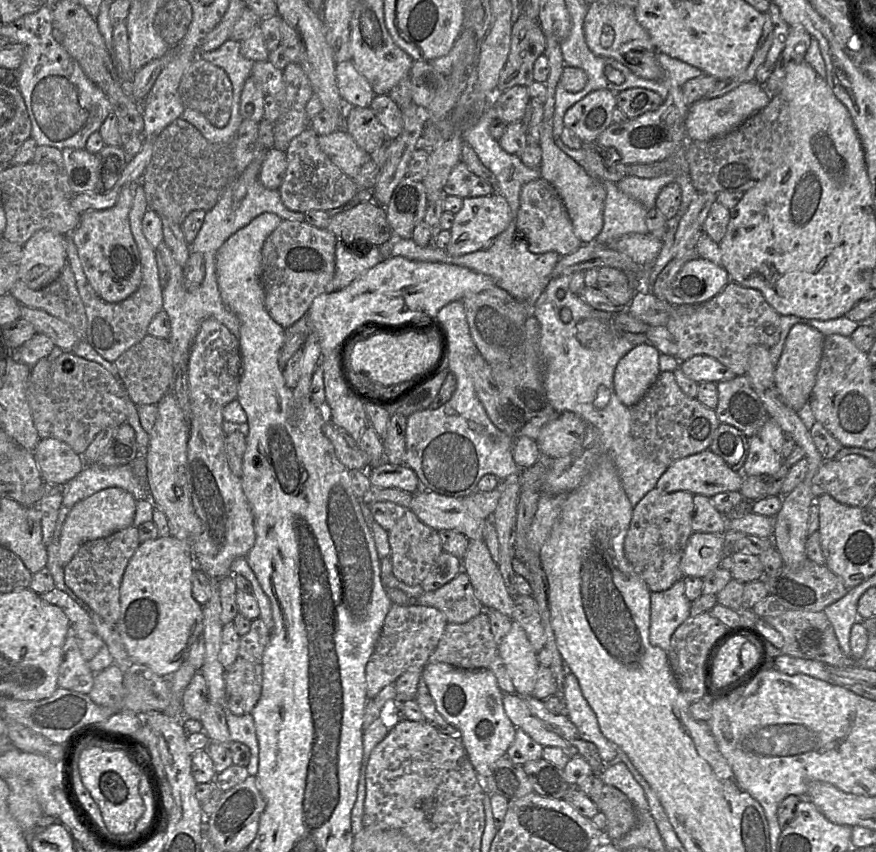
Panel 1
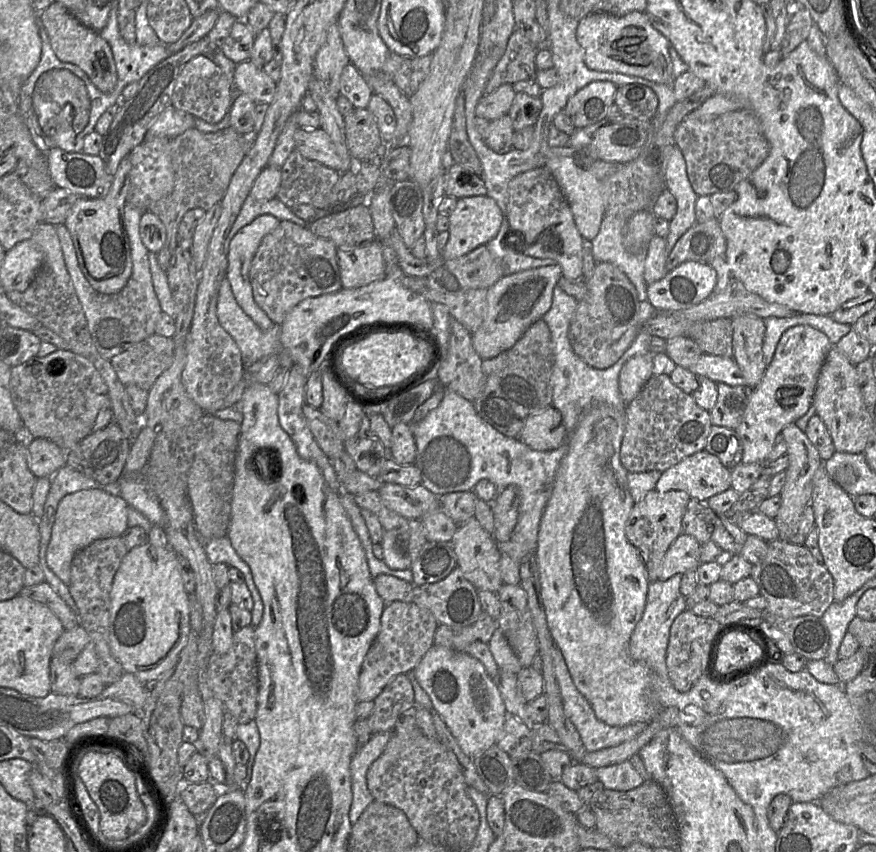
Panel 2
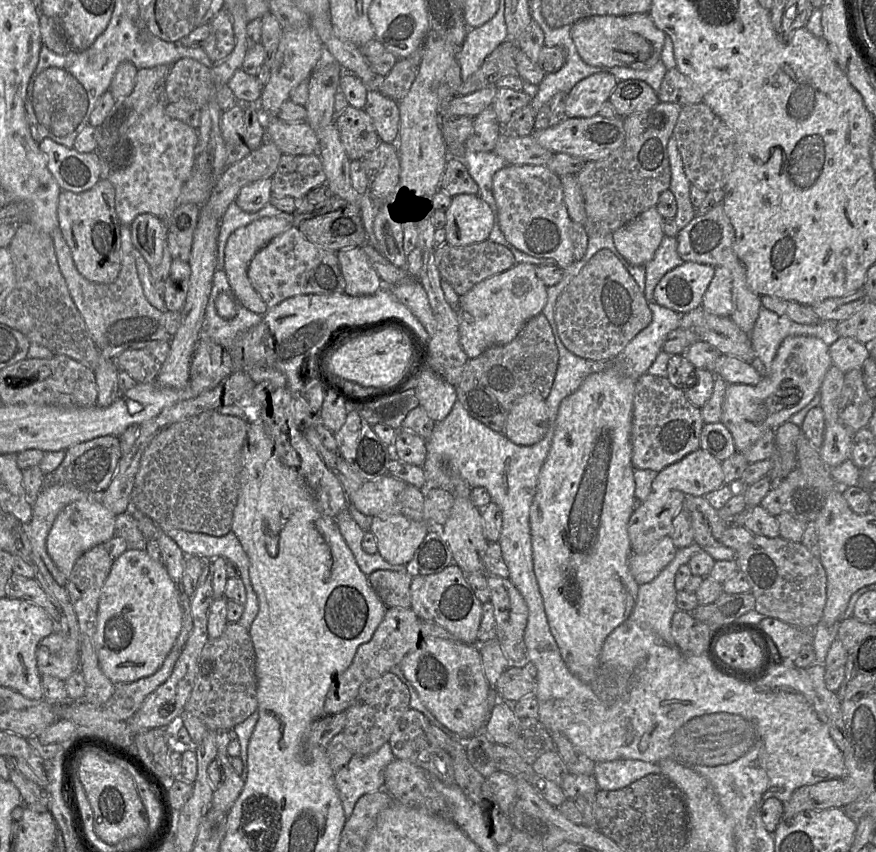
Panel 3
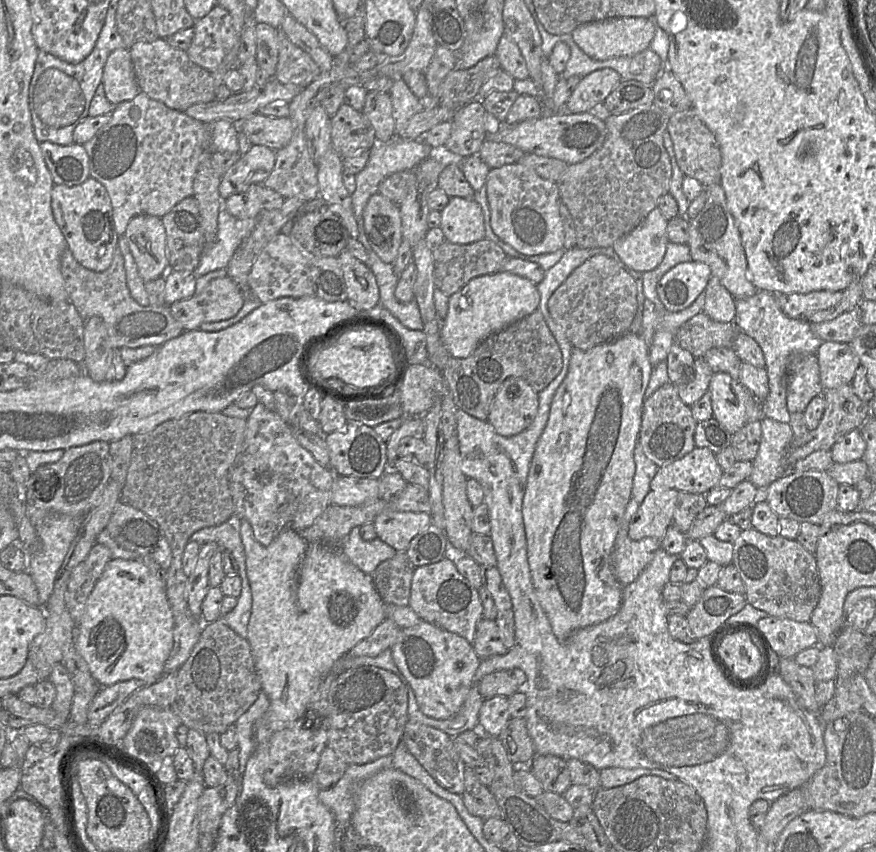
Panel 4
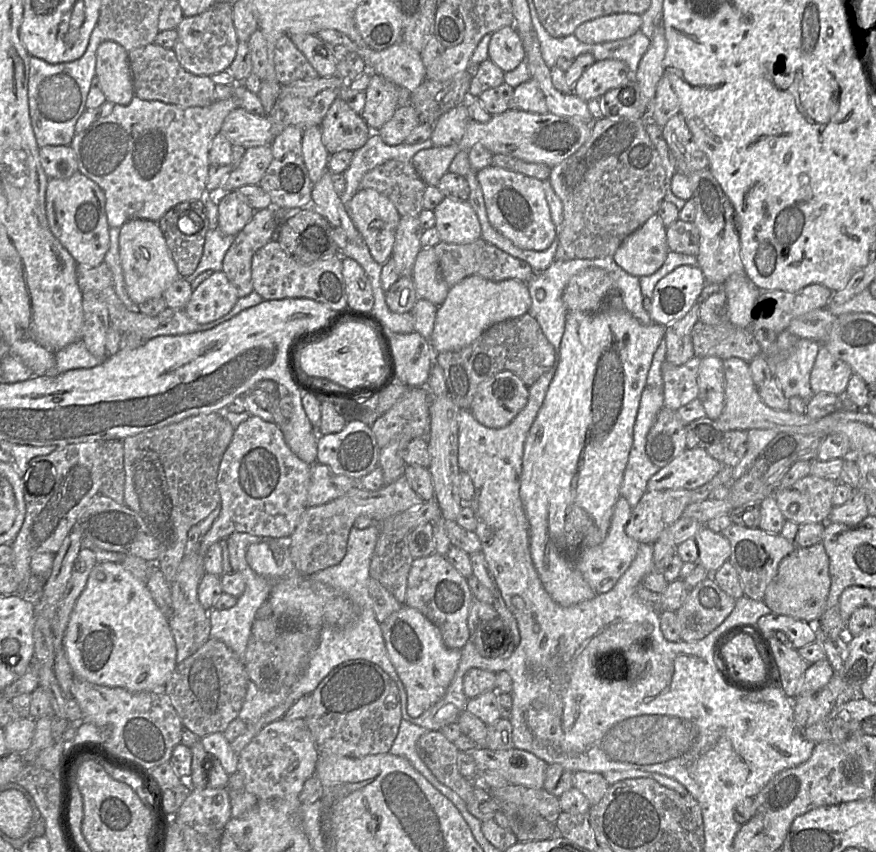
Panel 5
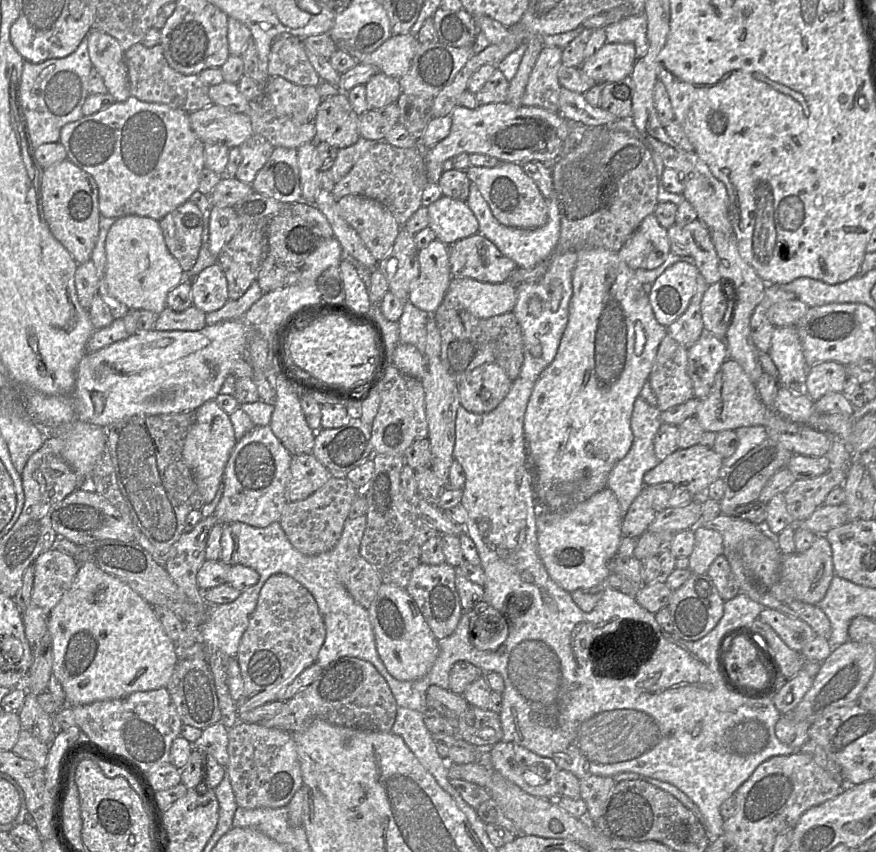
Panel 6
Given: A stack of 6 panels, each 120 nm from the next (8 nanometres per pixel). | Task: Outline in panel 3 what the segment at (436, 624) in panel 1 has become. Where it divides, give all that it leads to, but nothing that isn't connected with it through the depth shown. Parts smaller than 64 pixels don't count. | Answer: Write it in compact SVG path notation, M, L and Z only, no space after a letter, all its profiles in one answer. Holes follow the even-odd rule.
M387 608L384 618L372 638L358 647L350 666L330 686L324 702L324 713L335 715L344 712L355 701L362 684L399 666L401 661L423 639L420 634L421 621L411 608Z

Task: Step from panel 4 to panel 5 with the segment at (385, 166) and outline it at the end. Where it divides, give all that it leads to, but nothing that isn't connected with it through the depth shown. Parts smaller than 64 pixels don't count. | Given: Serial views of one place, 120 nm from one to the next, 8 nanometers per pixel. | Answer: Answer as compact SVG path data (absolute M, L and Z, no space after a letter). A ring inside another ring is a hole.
M373 131L367 142L353 152L349 168L344 172L346 189L341 196L342 202L349 204L350 200L360 189L363 176L373 168L389 160L410 162L420 150L434 146L431 139L417 144L401 143L389 145L383 141L378 132Z

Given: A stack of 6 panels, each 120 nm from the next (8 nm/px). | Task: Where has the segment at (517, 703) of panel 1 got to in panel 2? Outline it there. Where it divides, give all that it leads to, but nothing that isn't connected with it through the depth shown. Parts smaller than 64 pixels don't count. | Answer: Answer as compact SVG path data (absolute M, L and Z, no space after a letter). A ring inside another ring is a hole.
M654 721L636 737L630 739L619 746L605 748L595 752L586 752L578 763L585 764L593 768L600 768L618 764L629 760L636 755L656 735L660 726Z

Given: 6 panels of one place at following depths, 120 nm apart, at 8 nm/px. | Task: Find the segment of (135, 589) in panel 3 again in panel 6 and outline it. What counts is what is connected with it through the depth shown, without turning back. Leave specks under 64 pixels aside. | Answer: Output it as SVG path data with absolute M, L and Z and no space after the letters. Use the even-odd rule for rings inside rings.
M90 562L79 566L78 573L71 588L51 610L48 618L48 631L50 632L53 641L52 672L63 687L66 695L66 706L90 704L102 700L120 699L134 692L156 690L161 687L166 687L174 672L175 666L179 661L177 646L166 634L162 623L153 610L153 606L118 577L104 572Z

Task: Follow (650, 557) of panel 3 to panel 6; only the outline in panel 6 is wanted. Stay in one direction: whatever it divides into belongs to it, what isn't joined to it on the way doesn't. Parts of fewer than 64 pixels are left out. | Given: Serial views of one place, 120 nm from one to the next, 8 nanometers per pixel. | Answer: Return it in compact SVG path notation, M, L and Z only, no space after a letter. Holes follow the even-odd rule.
M609 488L566 510L540 510L536 520L538 552L552 580L569 593L602 582L611 574L610 562L623 541L622 521L618 500Z

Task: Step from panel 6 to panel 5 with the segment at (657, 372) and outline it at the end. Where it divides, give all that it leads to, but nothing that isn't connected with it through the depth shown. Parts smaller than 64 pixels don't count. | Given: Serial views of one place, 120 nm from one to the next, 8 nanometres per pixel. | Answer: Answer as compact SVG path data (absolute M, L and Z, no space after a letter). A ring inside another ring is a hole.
M694 356L687 363L676 366L664 361L661 367L664 407L676 411L698 397L697 383L700 358Z

